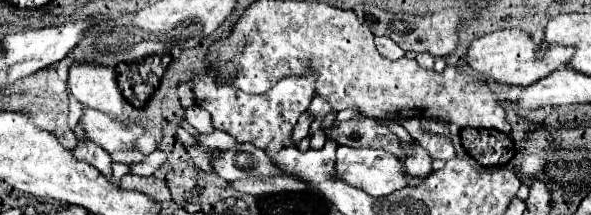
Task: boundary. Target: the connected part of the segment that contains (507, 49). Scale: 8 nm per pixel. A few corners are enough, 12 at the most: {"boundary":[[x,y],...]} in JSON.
{"boundary":[[516,28],[476,38],[466,64],[498,84],[528,86],[574,50],[550,46],[538,60]]}

